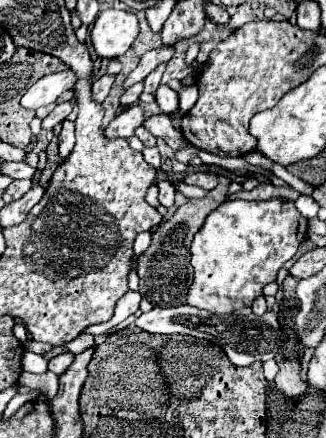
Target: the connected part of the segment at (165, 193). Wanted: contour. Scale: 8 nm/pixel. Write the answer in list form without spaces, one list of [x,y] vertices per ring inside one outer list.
[[[159,182],[157,184],[159,188],[159,202],[167,208],[171,208],[175,204],[175,188],[171,182]]]

